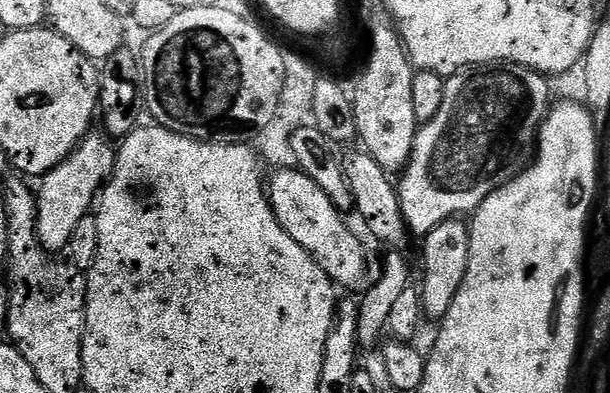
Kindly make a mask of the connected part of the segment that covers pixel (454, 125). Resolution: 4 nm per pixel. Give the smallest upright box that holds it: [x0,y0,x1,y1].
[396,65,552,237]

